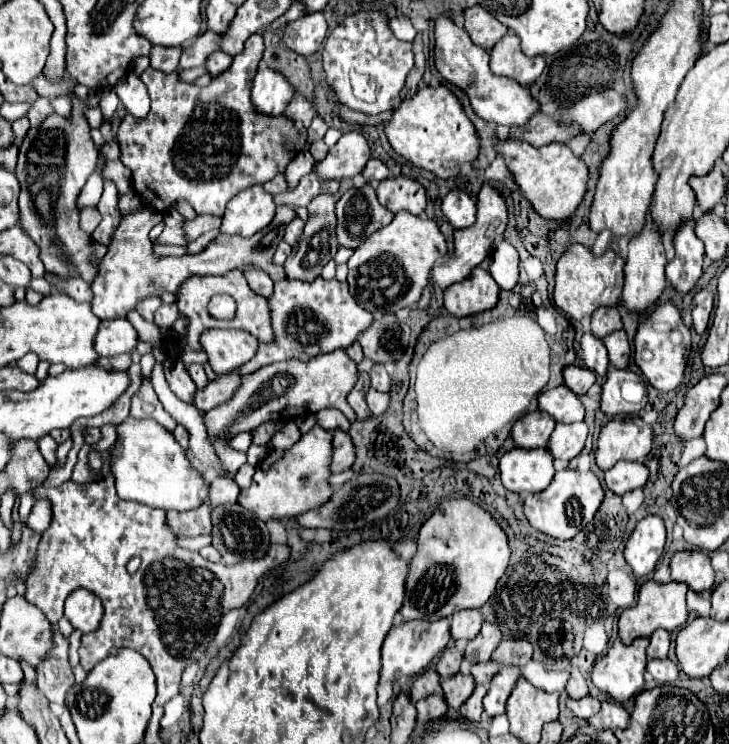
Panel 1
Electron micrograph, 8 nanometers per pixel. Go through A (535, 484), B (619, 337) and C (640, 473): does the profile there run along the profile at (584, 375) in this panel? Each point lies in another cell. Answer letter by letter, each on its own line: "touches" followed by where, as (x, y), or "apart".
A: apart
B: apart
C: apart

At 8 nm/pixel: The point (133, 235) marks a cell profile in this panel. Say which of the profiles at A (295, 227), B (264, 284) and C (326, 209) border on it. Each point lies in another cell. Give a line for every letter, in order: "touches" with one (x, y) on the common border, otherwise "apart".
A: touches (284, 228)
B: touches (266, 273)
C: touches (285, 272)

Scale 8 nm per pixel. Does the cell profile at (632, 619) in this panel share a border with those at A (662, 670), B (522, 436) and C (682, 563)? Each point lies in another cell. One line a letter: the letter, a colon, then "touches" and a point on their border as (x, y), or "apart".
A: apart
B: apart
C: touches (682, 581)

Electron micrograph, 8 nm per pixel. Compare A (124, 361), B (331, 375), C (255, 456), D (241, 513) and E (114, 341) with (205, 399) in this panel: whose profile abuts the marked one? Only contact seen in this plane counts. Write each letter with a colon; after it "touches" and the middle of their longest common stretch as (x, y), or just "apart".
A: apart
B: touches (229, 398)
C: apart
D: apart
E: apart

